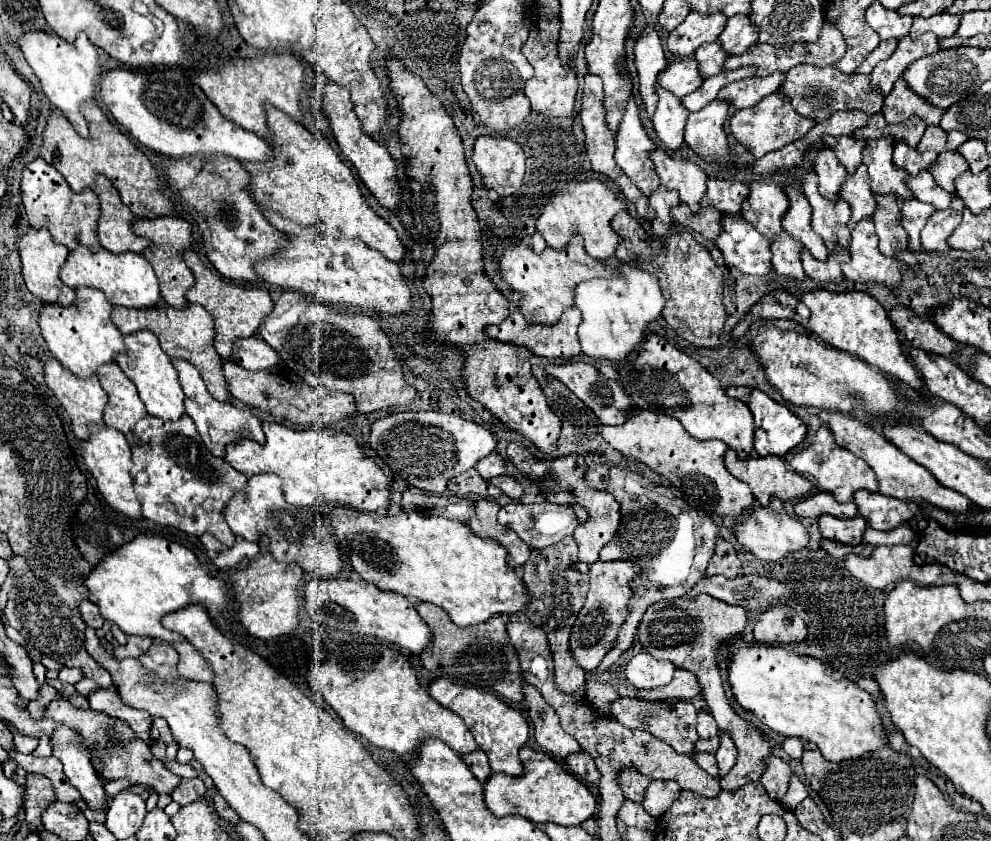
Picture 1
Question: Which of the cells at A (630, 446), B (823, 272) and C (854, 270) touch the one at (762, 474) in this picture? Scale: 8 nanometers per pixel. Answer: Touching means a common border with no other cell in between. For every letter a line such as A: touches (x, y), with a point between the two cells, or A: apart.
A: touches (735, 476)
B: apart
C: apart

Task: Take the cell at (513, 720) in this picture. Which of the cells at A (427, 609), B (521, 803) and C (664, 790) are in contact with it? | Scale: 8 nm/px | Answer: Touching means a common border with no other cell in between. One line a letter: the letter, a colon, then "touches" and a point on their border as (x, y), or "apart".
A: touches (469, 686)
B: touches (520, 763)
C: apart

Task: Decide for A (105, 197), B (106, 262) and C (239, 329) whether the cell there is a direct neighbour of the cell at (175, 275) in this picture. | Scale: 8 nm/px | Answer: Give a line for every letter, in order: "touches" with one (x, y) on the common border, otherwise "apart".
A: touches (140, 236)
B: touches (155, 275)
C: touches (191, 272)

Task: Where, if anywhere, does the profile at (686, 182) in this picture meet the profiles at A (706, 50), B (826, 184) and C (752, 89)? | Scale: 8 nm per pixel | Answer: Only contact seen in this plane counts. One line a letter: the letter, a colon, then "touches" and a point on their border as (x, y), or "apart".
A: apart
B: apart
C: apart

